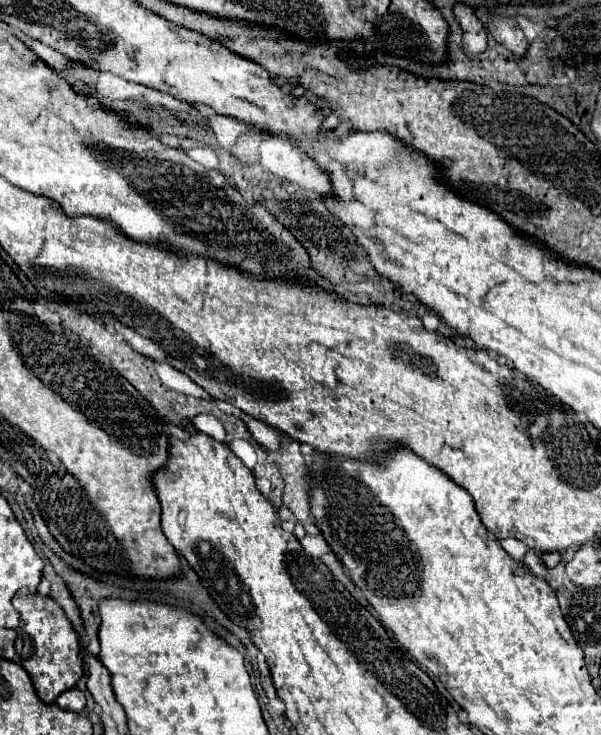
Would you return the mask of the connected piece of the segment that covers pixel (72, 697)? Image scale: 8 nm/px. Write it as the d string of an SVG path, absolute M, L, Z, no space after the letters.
M77 688L63 692L55 702L63 710L71 710L71 712L83 712L85 710L85 694Z

